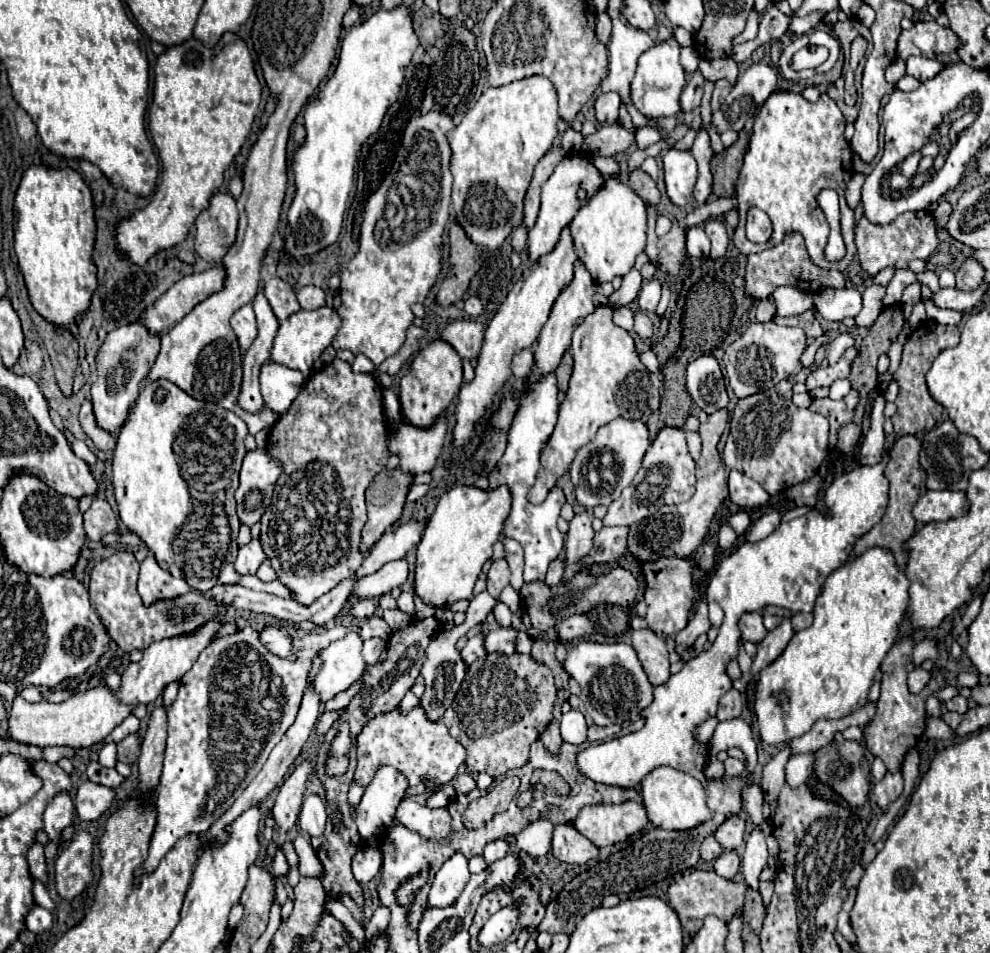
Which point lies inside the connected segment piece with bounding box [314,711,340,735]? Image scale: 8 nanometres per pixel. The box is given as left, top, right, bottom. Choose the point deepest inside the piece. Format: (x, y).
(325, 722)

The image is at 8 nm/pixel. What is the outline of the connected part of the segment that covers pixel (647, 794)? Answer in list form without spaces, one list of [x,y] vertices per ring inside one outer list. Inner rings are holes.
[[[658,767],[652,773],[648,773],[642,779],[640,795],[642,795],[642,803],[646,807],[648,819],[655,827],[664,830],[692,829],[696,825],[708,821],[708,817],[710,817],[704,787],[694,777],[680,773],[672,767]]]

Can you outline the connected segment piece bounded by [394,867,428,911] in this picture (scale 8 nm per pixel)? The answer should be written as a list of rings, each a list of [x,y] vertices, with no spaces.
[[[428,867],[422,869],[418,875],[406,879],[404,883],[400,883],[400,887],[394,891],[396,903],[398,903],[400,907],[406,907],[406,911],[410,911],[410,905],[414,903],[416,893],[420,891],[420,887],[422,887],[426,881],[428,881]]]

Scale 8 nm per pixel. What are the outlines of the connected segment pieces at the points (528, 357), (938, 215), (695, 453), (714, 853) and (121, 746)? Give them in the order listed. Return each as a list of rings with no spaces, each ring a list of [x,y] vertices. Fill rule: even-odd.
[[[522,349],[522,351],[518,351],[518,353],[512,357],[510,369],[512,369],[512,375],[514,375],[514,377],[524,379],[524,377],[528,375],[528,371],[532,369],[532,365],[534,365],[532,349]]]
[[[940,201],[940,203],[938,203],[938,207],[932,211],[932,217],[934,217],[936,227],[944,227],[944,225],[946,225],[946,221],[948,221],[948,217],[950,217],[950,213],[952,213],[950,203]]]
[[[686,431],[686,443],[688,443],[688,449],[690,449],[692,459],[696,461],[700,457],[700,435],[698,433],[692,433],[692,431]]]
[[[712,835],[706,837],[704,843],[702,843],[702,847],[700,847],[700,857],[702,857],[702,861],[714,861],[714,859],[718,859],[720,853],[722,853],[720,843],[718,843]]]
[[[138,733],[128,735],[126,739],[122,739],[122,741],[118,743],[118,761],[126,763],[126,765],[136,763],[138,753],[140,753],[140,743],[142,743],[142,739],[140,739]]]

